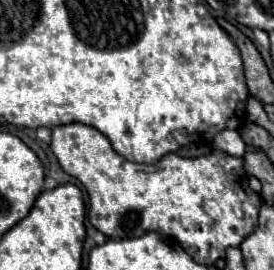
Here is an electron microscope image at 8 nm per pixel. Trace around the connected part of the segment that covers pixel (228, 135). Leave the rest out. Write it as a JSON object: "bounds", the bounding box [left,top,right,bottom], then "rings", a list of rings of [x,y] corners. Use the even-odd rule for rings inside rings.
{"bounds":[213,129,245,157],"rings":[[[225,129],[213,139],[213,149],[221,151],[221,153],[227,153],[227,155],[233,155],[233,157],[243,157],[245,143],[243,143],[239,131]]]}

